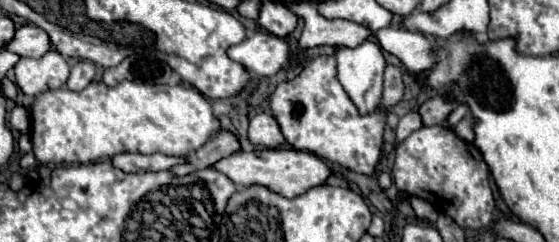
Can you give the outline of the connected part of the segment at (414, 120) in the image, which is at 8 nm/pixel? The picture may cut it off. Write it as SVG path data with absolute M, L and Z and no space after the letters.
M416 110L408 112L406 116L400 118L400 124L398 124L398 128L396 128L396 142L402 142L410 132L414 132L414 130L418 130L418 128L422 128L422 126L424 126L424 124L422 124L422 116L420 116Z

